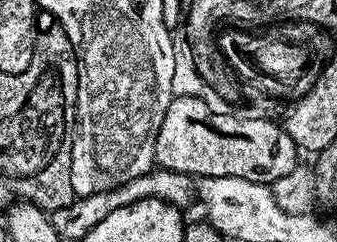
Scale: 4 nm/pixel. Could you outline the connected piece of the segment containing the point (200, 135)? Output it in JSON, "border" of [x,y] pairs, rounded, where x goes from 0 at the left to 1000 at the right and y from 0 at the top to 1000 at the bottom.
{"border":[[[537,397],[510,405],[501,450],[490,467],[490,483],[478,500],[478,533],[466,550],[466,599],[460,603],[460,669],[487,707],[522,707],[525,715],[549,715],[570,731],[715,731],[727,748],[763,748],[801,764],[810,748],[822,748],[822,731],[846,731],[846,715],[858,715],[890,669],[890,612],[878,607],[869,566],[858,566],[852,537],[825,504],[813,508],[804,492],[718,492],[709,475],[671,475],[662,450],[638,455],[626,446],[608,417],[585,401]]]}

